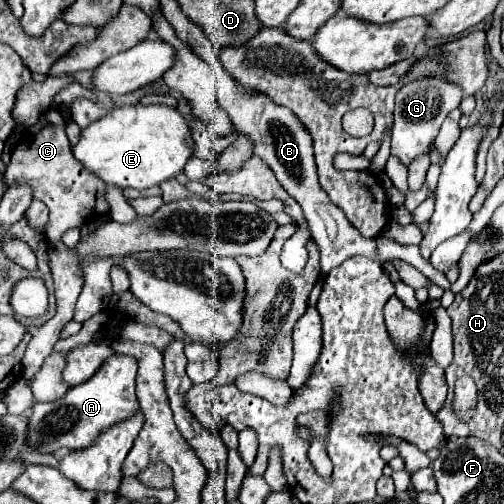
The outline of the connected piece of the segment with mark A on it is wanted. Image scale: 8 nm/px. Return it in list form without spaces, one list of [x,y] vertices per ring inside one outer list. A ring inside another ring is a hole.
[[[114,355],[100,367],[100,371],[92,379],[72,387],[68,395],[50,403],[32,403],[32,415],[28,417],[26,447],[42,455],[54,455],[58,449],[80,451],[90,447],[100,433],[140,411],[134,393],[136,371],[138,363],[134,357]]]

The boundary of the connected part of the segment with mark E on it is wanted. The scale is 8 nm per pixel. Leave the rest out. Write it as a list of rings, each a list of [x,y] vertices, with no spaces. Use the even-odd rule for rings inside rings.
[[[124,105],[114,107],[108,115],[82,129],[72,155],[108,185],[148,189],[182,171],[192,157],[192,147],[190,127],[176,109],[166,105]]]

